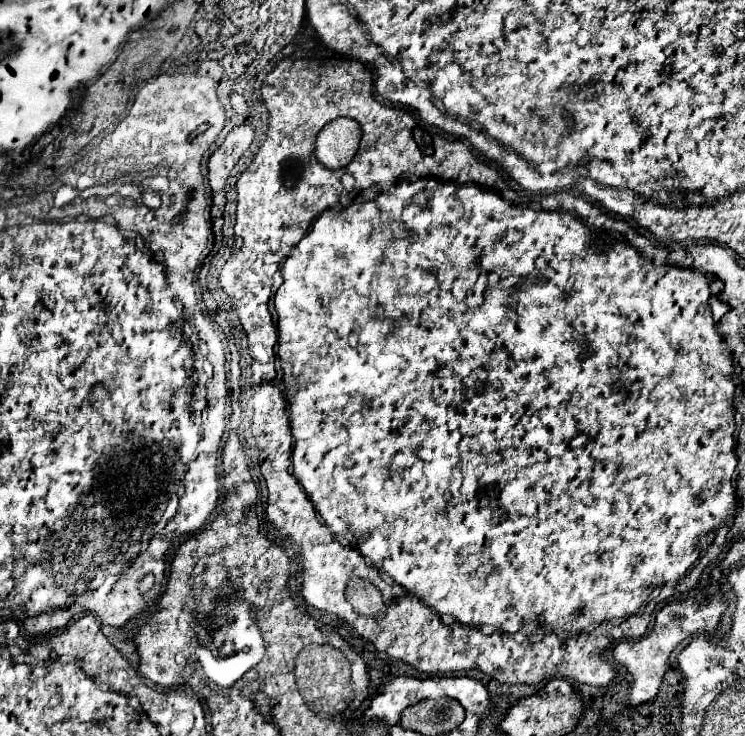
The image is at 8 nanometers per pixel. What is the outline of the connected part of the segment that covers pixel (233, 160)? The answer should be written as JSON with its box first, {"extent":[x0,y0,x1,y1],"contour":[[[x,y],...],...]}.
{"extent":[209,126,255,222],"contour":[[[237,126],[229,132],[225,142],[219,150],[213,152],[209,158],[209,184],[213,190],[213,206],[211,206],[211,218],[217,222],[221,220],[223,208],[225,208],[225,180],[231,172],[231,168],[237,164],[241,154],[251,146],[255,136],[255,130],[251,126]]]}

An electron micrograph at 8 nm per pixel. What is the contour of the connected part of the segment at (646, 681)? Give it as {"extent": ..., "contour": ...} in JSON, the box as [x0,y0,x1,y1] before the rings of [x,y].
{"extent":[613,597,729,706],"contour":[[[697,597],[685,600],[685,602],[671,602],[661,612],[657,612],[655,626],[653,626],[653,630],[649,634],[645,634],[643,638],[639,638],[635,642],[623,642],[623,644],[617,644],[613,648],[615,662],[625,666],[627,672],[631,674],[631,678],[633,678],[633,686],[631,686],[631,692],[627,696],[631,706],[643,704],[643,702],[647,702],[647,700],[657,696],[657,692],[659,692],[659,688],[663,684],[663,678],[665,678],[665,674],[669,670],[669,654],[685,638],[691,638],[691,636],[697,636],[697,634],[705,634],[705,636],[715,634],[721,616],[729,607],[715,606],[715,610],[700,610],[701,606],[697,604]]]}

